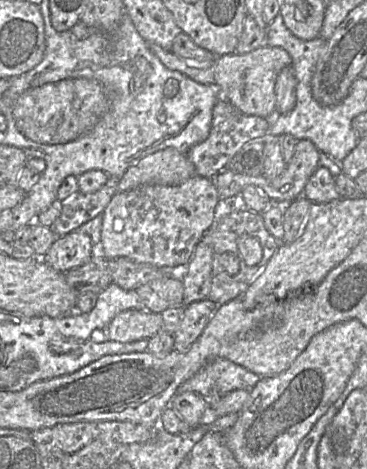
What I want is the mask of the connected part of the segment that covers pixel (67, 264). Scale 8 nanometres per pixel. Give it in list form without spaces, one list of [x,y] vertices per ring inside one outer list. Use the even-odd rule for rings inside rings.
[[[73,231],[57,236],[42,260],[54,270],[65,273],[85,264],[91,257],[90,237],[85,233]]]

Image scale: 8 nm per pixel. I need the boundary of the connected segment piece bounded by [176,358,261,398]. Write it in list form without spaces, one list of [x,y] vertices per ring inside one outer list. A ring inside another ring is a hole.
[[[216,358],[183,382],[176,392],[177,394],[195,392],[204,398],[211,392],[218,392],[223,396],[234,390],[251,390],[260,378],[241,365],[227,359]]]

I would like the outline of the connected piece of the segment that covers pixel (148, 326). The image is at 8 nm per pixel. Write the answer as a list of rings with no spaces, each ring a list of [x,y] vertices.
[[[127,309],[112,319],[108,326],[108,337],[124,343],[150,339],[162,330],[162,322],[161,313]]]

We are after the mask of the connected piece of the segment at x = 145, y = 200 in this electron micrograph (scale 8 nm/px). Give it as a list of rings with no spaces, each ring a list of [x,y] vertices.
[[[193,176],[179,185],[144,185],[117,192],[104,208],[101,224],[100,253],[107,260],[126,258],[169,271],[184,269],[202,236],[215,222],[215,208],[219,202],[213,179]]]

